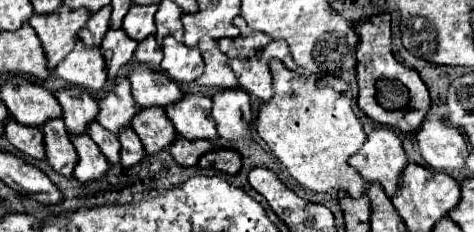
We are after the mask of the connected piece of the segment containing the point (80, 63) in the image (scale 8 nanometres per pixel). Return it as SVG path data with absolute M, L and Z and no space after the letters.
M80 41L54 73L68 85L86 91L100 91L106 83L106 63L100 49L86 49Z

